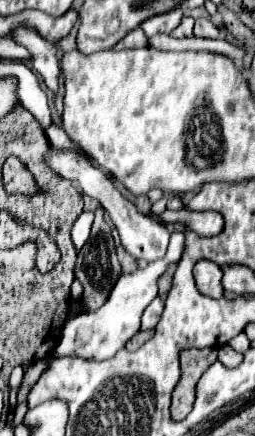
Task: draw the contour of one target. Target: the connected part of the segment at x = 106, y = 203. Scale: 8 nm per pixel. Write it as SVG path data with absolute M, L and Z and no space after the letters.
M50 147L50 151L48 151L48 163L62 177L76 181L76 185L78 185L78 189L82 193L86 193L86 195L90 195L90 197L94 197L94 199L100 201L100 205L110 213L110 217L112 217L112 221L114 221L114 225L116 225L116 229L120 233L122 247L130 255L134 255L136 259L144 259L144 261L154 261L154 259L166 255L166 247L168 247L168 239L170 239L168 229L164 225L160 225L158 221L154 221L154 219L138 213L138 209L134 207L134 203L126 201L120 195L120 191L112 185L110 175L104 175L104 171L96 169L90 161L86 161L86 159L74 155L74 153L56 151L54 147Z

